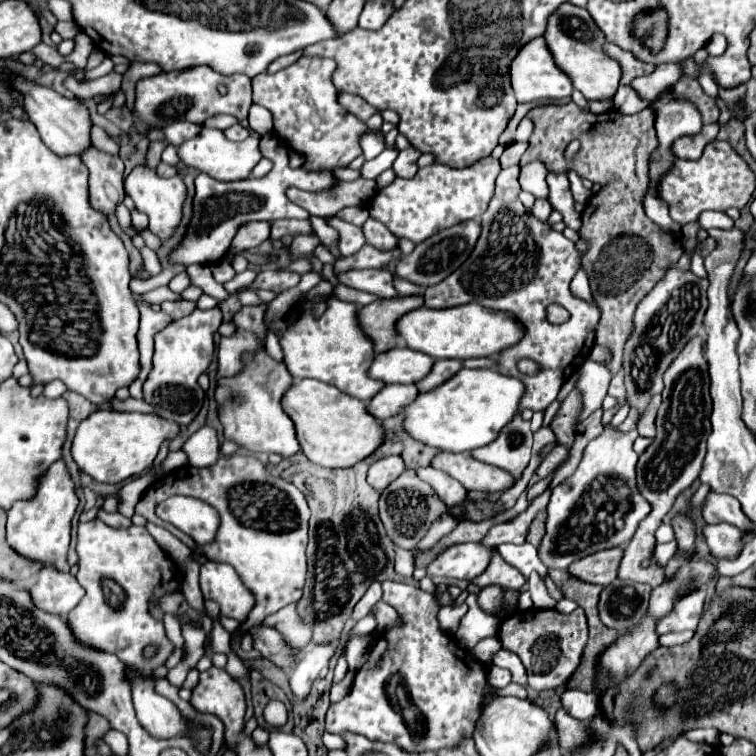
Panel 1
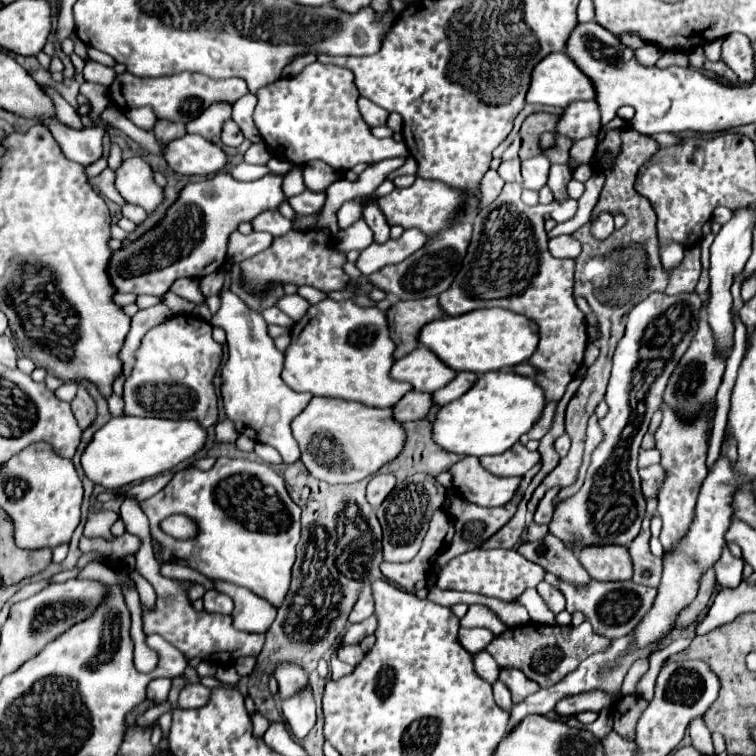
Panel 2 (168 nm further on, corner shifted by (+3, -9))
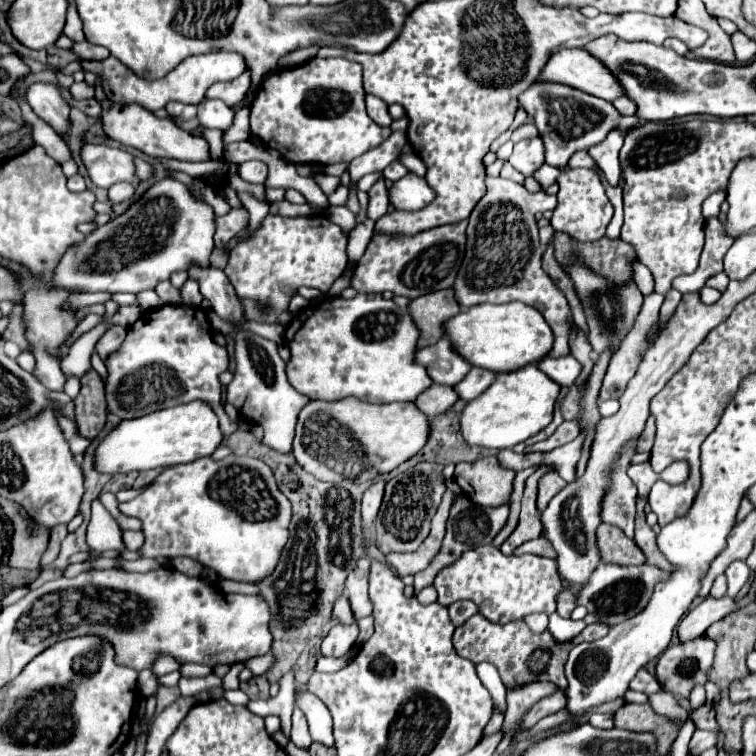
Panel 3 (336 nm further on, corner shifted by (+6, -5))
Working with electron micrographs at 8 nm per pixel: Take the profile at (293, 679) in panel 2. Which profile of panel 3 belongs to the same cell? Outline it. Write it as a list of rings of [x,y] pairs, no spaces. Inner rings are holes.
[[[296,692],[296,706],[306,714],[312,740],[334,746],[333,721],[322,700],[308,692]]]

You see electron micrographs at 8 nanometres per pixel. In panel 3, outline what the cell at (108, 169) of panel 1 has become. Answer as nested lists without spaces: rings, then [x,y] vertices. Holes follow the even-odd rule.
[[[32,84],[26,92],[26,102],[32,106],[34,114],[48,122],[58,136],[70,130],[68,104],[62,100],[60,92],[52,84]]]

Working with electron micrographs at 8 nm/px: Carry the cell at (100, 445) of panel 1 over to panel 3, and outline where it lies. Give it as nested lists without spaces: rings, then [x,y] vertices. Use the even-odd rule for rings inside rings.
[[[196,400],[176,408],[158,410],[134,420],[122,420],[96,446],[94,468],[100,474],[128,474],[152,468],[168,468],[210,456],[222,440],[218,418],[208,404]]]

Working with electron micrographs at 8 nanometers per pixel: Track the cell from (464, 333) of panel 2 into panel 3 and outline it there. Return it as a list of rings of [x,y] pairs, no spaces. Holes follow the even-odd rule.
[[[524,302],[478,304],[446,320],[442,328],[450,338],[454,352],[472,366],[492,372],[512,372],[526,364],[534,364],[550,352],[554,342],[554,334],[544,316]]]

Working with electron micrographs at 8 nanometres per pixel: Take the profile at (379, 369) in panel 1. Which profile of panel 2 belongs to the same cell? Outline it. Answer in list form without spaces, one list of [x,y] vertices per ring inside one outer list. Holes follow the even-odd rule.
[[[419,344],[409,356],[393,364],[391,376],[395,380],[411,382],[413,390],[435,392],[455,378],[455,370],[443,364],[443,360],[439,360],[439,356],[435,356],[427,346]]]

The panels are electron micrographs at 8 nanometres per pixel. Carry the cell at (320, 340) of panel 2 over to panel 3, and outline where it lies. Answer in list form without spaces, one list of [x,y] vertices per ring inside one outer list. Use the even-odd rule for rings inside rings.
[[[358,294],[352,300],[326,298],[324,302],[298,312],[286,326],[284,340],[290,348],[286,374],[290,384],[308,398],[332,402],[346,396],[356,396],[370,404],[412,402],[432,384],[426,370],[412,360],[418,336],[418,328],[412,324],[406,308],[398,308],[392,300],[386,300],[380,294]]]

